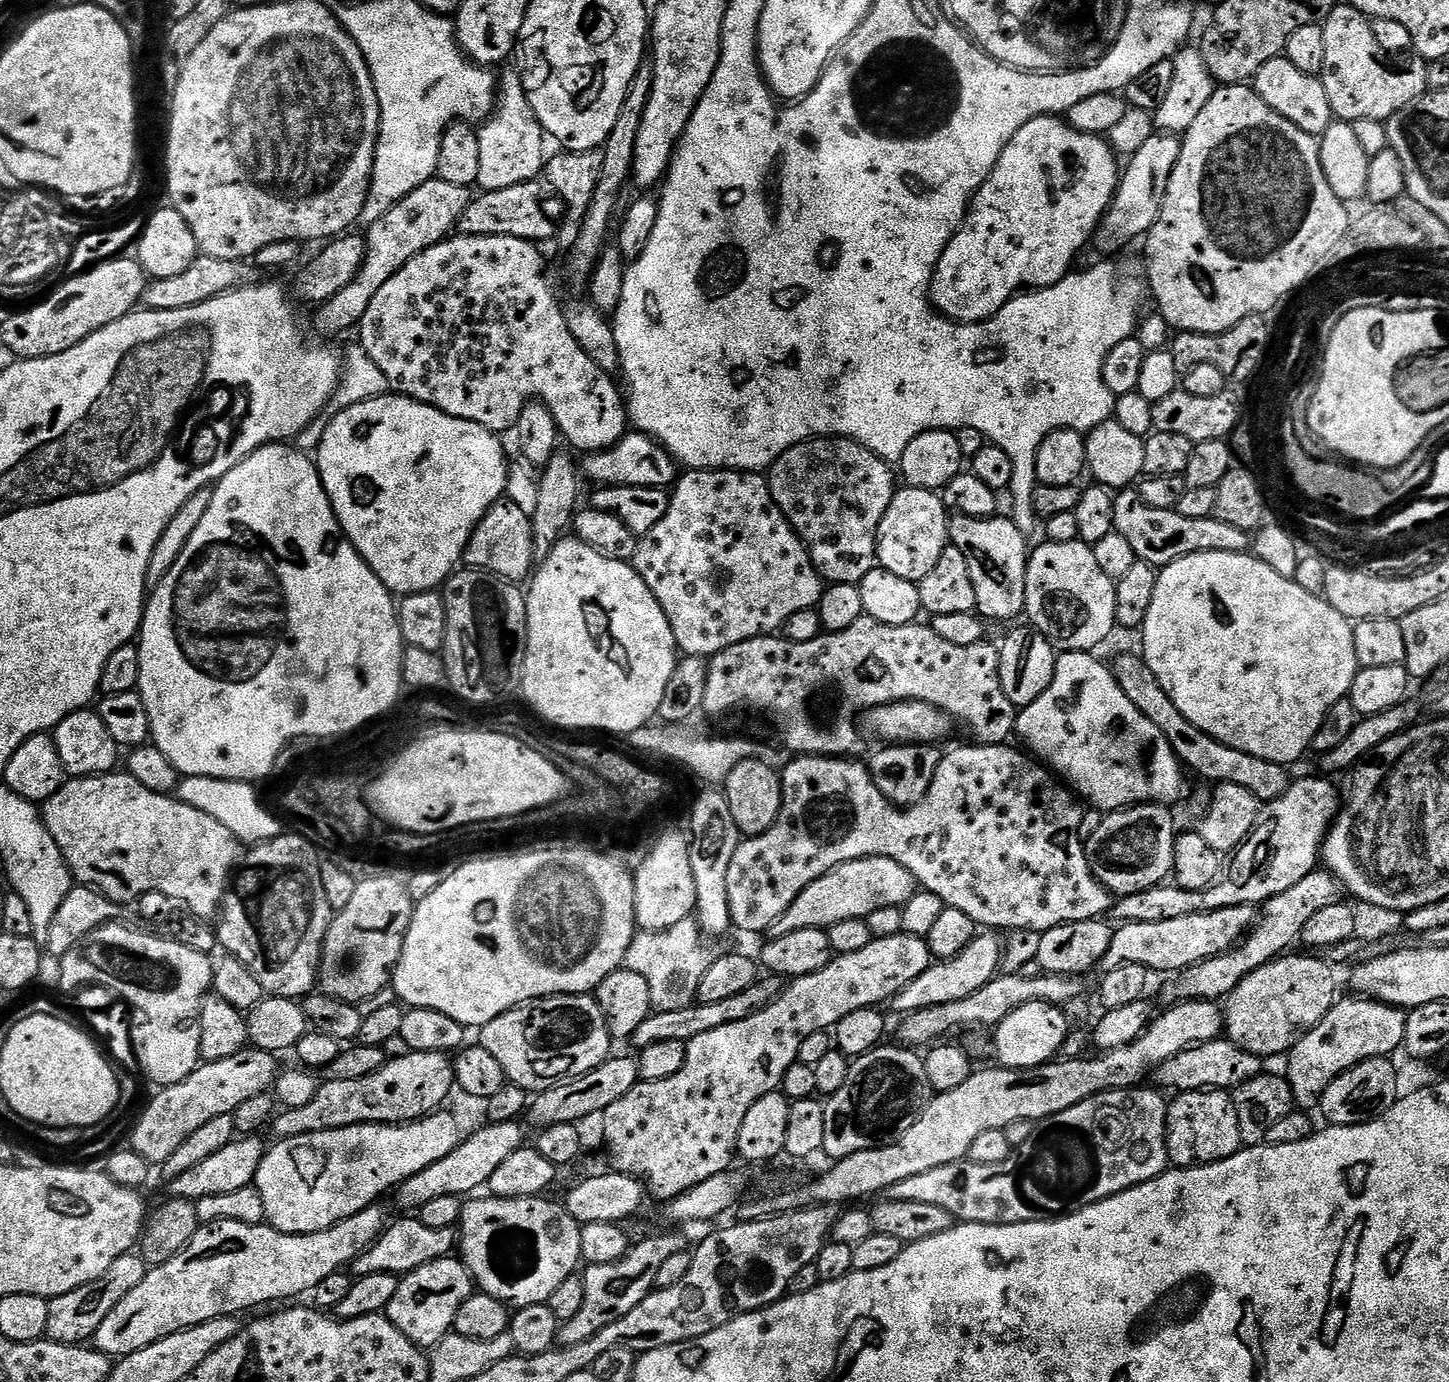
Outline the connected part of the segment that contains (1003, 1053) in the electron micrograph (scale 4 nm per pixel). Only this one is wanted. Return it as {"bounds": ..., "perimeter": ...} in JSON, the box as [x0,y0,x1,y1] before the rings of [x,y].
{"bounds":[996,1002,1070,1070],"perimeter":[[[1026,1002],[1026,1006],[1018,1006],[1014,1014],[1006,1014],[1001,1024],[996,1025],[996,1060],[1001,1068],[1014,1070],[1030,1070],[1043,1064],[1051,1064],[1060,1056],[1062,1042],[1066,1042],[1070,1031],[1068,1016],[1063,1007],[1046,1002]]]}

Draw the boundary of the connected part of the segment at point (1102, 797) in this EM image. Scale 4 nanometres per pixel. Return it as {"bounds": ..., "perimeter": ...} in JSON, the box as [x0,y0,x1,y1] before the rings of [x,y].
{"bounds":[1016,652,1185,814],"perimeter":[[[1061,652],[1056,658],[1056,669],[1050,686],[1030,706],[1019,709],[1016,717],[1017,737],[1024,739],[1023,747],[1035,759],[1043,762],[1077,797],[1089,800],[1093,809],[1107,814],[1133,804],[1172,803],[1184,792],[1185,769],[1174,754],[1170,742],[1126,698],[1122,686],[1116,681],[1115,671],[1100,660],[1095,660],[1092,652]]]}

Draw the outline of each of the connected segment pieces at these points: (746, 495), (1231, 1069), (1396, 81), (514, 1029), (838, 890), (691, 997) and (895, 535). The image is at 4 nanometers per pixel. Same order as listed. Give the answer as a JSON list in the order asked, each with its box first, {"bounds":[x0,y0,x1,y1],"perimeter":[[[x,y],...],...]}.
[{"bounds":[630,470,826,658],"perimeter":[[[731,470],[685,471],[671,489],[666,518],[662,518],[662,522],[658,522],[658,526],[654,526],[654,530],[650,530],[637,539],[636,553],[630,563],[642,578],[642,582],[646,582],[646,586],[650,586],[650,594],[654,594],[654,598],[658,598],[658,602],[670,622],[670,630],[674,630],[676,647],[684,656],[711,658],[738,642],[746,642],[750,638],[779,633],[783,629],[784,623],[793,614],[798,614],[798,610],[816,608],[826,587],[825,581],[821,580],[818,574],[818,570],[814,570],[814,562],[810,562],[810,554],[806,550],[806,546],[790,526],[786,514],[782,514],[778,502],[774,502],[774,498],[768,489],[767,479],[755,472],[733,472]]]},{"bounds":[1154,1038,1265,1093],"perimeter":[[[1221,1038],[1199,1044],[1190,1050],[1182,1050],[1182,1054],[1174,1054],[1174,1058],[1162,1062],[1154,1069],[1154,1077],[1156,1076],[1155,1083],[1161,1089],[1176,1088],[1172,1090],[1177,1093],[1203,1092],[1210,1088],[1231,1090],[1242,1086],[1242,1082],[1250,1082],[1250,1078],[1261,1076],[1265,1071],[1264,1064],[1265,1061],[1250,1054],[1250,1050],[1242,1050],[1242,1046],[1232,1040]]]},{"bounds":[1323,3,1429,121],"perimeter":[[[1337,3],[1336,9],[1323,22],[1326,34],[1326,66],[1323,82],[1326,98],[1330,98],[1332,115],[1337,121],[1354,120],[1387,121],[1398,110],[1429,91],[1426,82],[1427,63],[1420,58],[1412,58],[1405,68],[1392,68],[1384,57],[1376,32],[1371,28],[1369,17],[1353,8],[1351,3]]]},{"bounds":[479,995,614,1094],"perimeter":[[[595,995],[582,996],[543,996],[541,1000],[532,1000],[529,1004],[519,1004],[504,1012],[494,1022],[484,1025],[479,1029],[479,1047],[490,1050],[504,1071],[505,1081],[509,1085],[516,1085],[527,1094],[545,1092],[567,1080],[578,1078],[582,1074],[590,1074],[604,1060],[609,1059],[614,1041],[606,1026],[606,1018],[602,1018],[600,1004]]]},{"bounds":[770,856,918,936],"perimeter":[[[867,856],[861,860],[851,860],[834,870],[830,870],[822,878],[810,882],[798,898],[790,905],[790,910],[774,922],[770,930],[772,936],[794,934],[794,930],[810,930],[811,928],[828,929],[834,922],[846,922],[846,918],[863,920],[874,910],[883,908],[900,908],[918,890],[914,874],[906,870],[898,862],[885,856]]]},{"bounds":[623,919,714,1011],"perimeter":[[[695,919],[683,920],[678,922],[678,926],[670,926],[670,930],[661,932],[637,931],[623,967],[646,978],[655,1011],[682,1010],[697,1003],[698,986],[712,965],[714,952],[708,949],[707,943],[709,941]]]},{"bounds":[876,487,950,582],"perimeter":[[[901,487],[894,494],[882,522],[878,526],[876,539],[876,559],[879,567],[906,578],[919,582],[934,570],[942,550],[950,547],[948,522],[950,513],[944,507],[943,499],[936,492],[921,488]]]}]

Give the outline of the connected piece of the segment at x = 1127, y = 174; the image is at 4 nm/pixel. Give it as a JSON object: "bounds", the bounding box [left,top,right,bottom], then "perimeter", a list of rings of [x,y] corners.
{"bounds":[1094,134,1181,252],"perimeter":[[[1176,134],[1148,136],[1136,148],[1136,153],[1125,163],[1116,186],[1112,205],[1104,213],[1100,227],[1094,233],[1094,248],[1100,252],[1120,252],[1136,239],[1147,237],[1148,231],[1158,222],[1162,202],[1166,198],[1168,179],[1178,162],[1181,137]]]}

